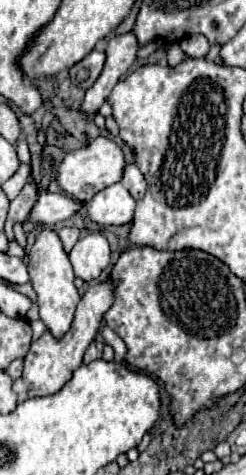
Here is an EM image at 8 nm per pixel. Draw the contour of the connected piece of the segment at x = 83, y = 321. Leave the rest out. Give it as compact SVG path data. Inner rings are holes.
M102 281L96 287L90 287L76 309L76 317L74 323L70 327L70 331L62 337L56 339L52 337L48 331L30 345L30 351L24 357L24 371L22 377L16 379L16 395L18 401L26 401L30 397L46 397L52 395L56 391L62 389L62 385L72 377L72 373L82 365L82 357L84 351L88 349L88 345L94 341L98 329L100 329L100 321L104 317L104 313L112 307L114 303L114 281Z

